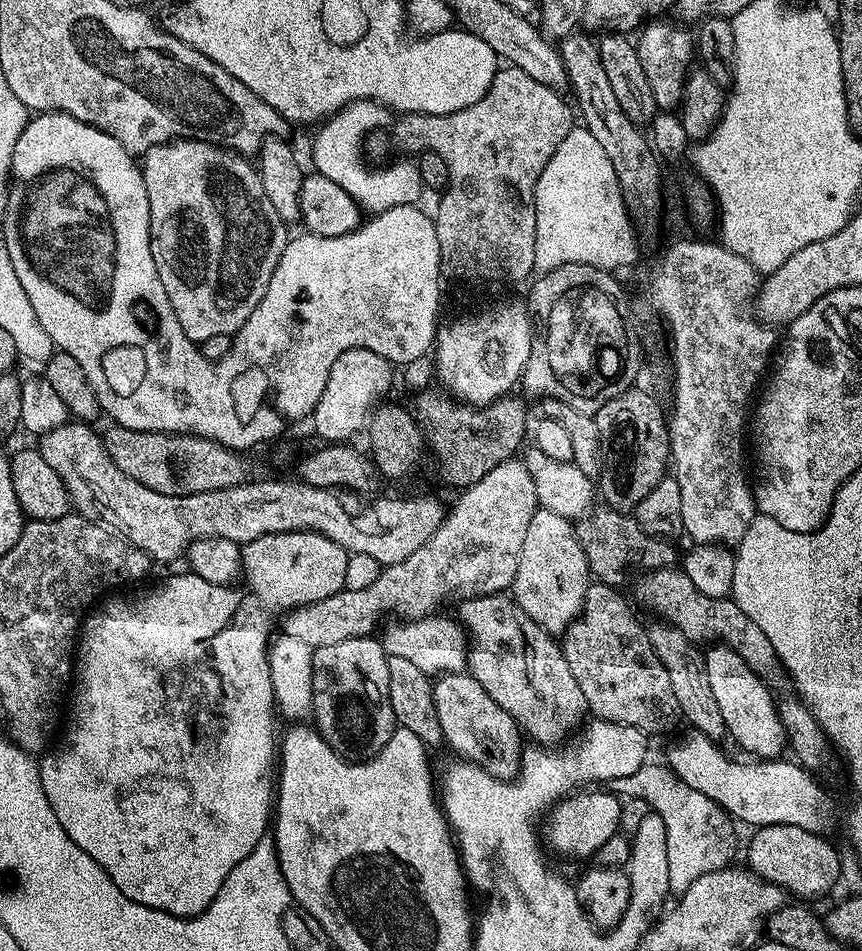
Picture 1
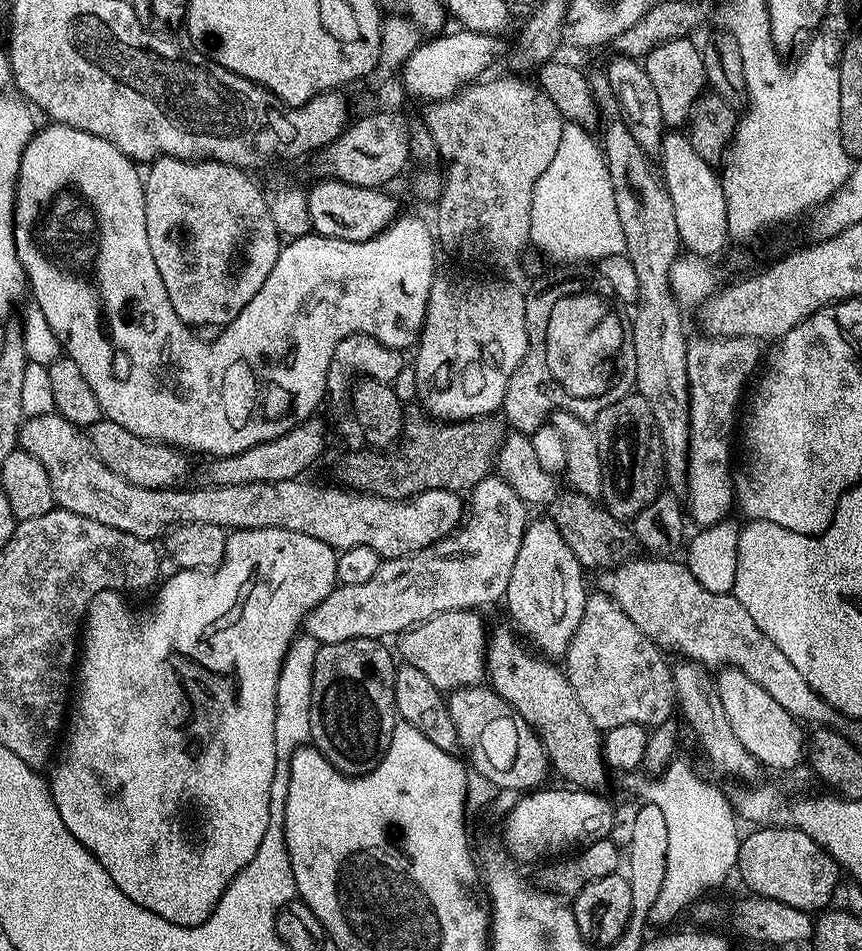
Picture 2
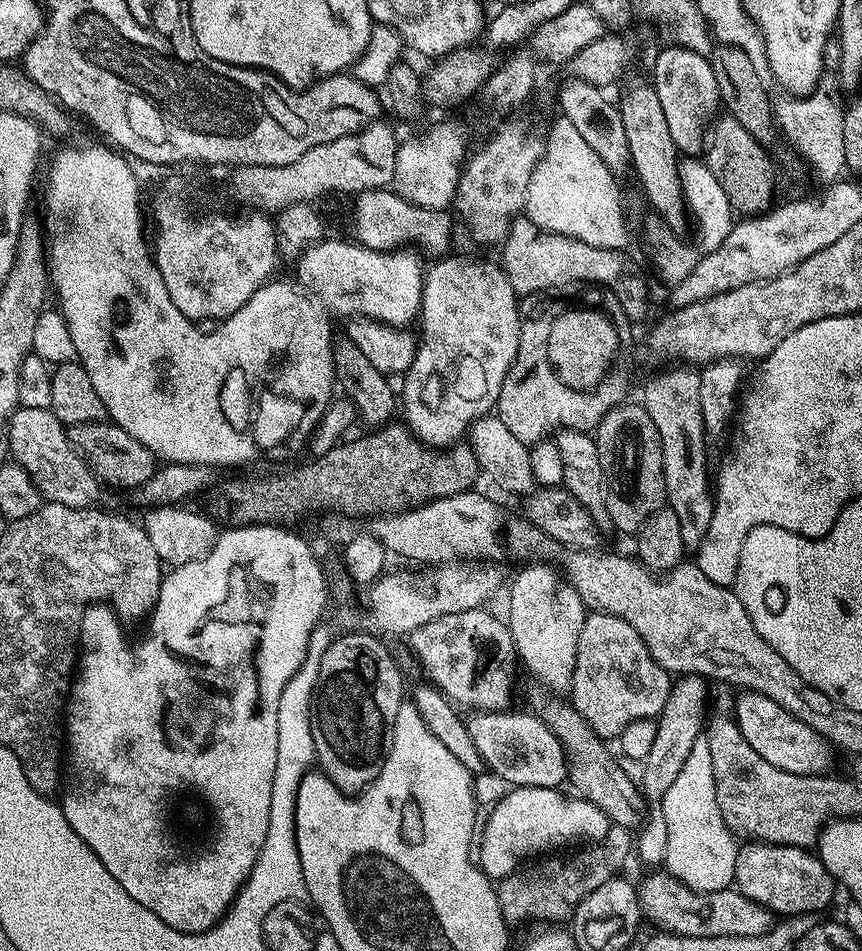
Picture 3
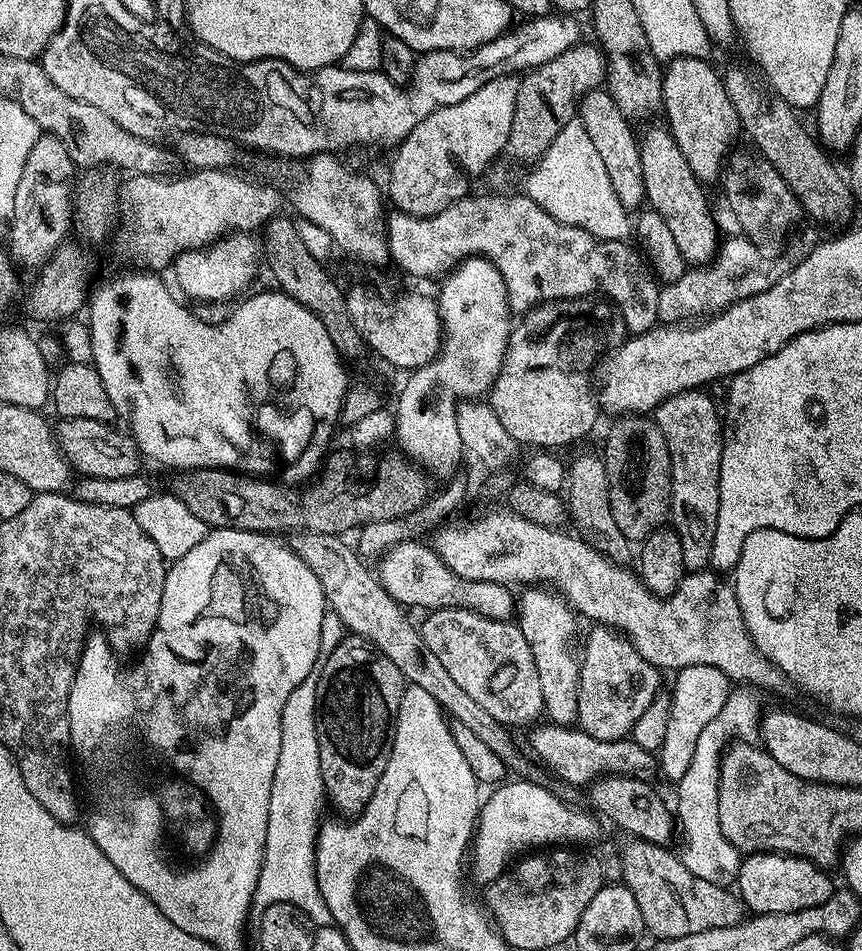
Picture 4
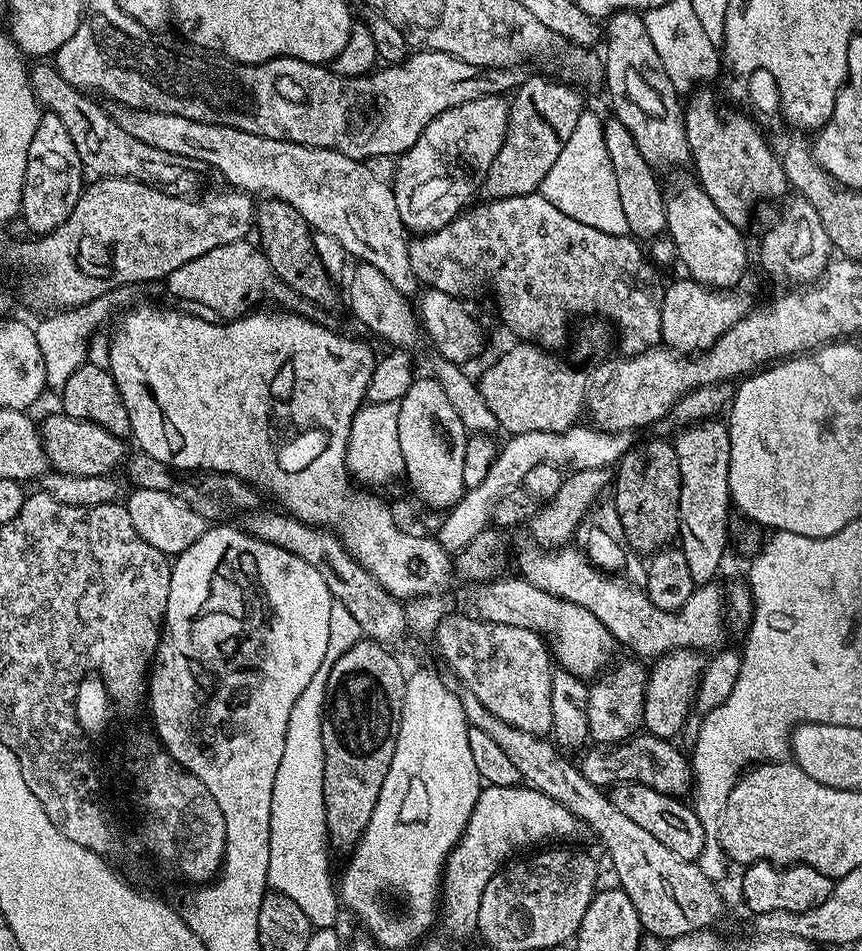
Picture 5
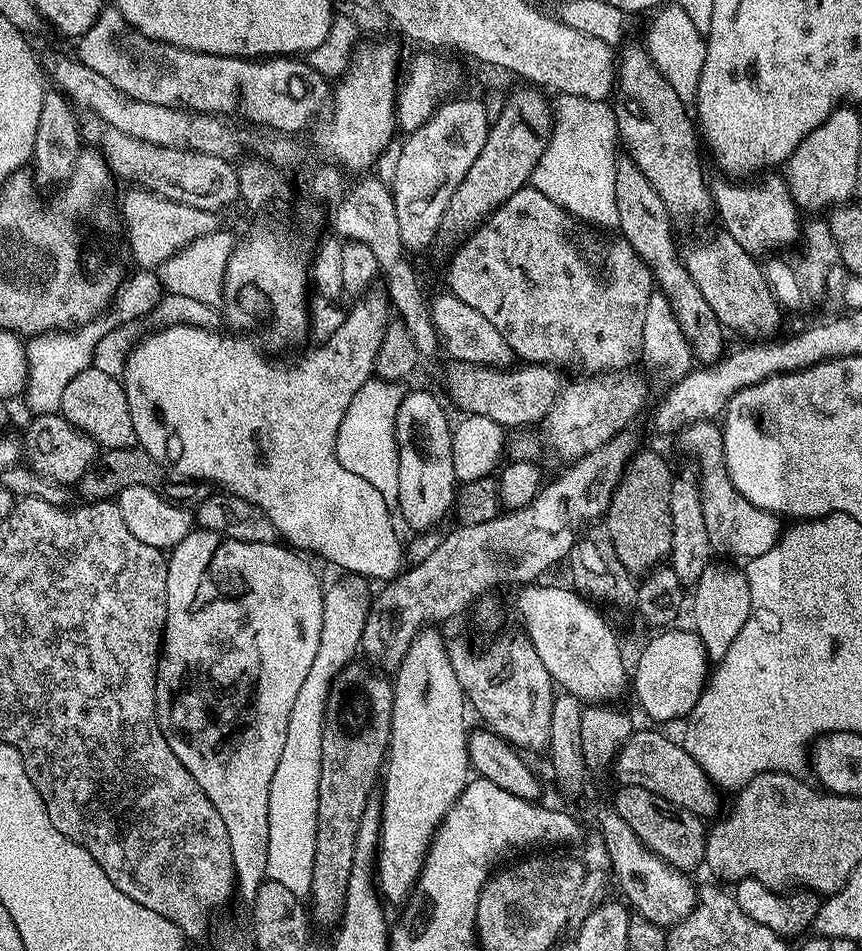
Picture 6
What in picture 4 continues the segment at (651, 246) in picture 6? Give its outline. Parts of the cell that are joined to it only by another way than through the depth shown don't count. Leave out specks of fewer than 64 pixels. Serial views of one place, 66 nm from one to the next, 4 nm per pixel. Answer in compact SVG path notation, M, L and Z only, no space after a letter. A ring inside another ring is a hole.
M606 90L588 92L581 98L578 105L578 119L586 126L586 134L590 134L590 142L594 142L594 147L598 149L598 154L602 158L602 163L606 165L606 174L610 174L610 183L614 186L614 194L618 194L618 202L629 210L636 210L645 203L644 183L642 182L642 160L640 158L640 141L637 133L632 133L633 121L622 114L618 102Z

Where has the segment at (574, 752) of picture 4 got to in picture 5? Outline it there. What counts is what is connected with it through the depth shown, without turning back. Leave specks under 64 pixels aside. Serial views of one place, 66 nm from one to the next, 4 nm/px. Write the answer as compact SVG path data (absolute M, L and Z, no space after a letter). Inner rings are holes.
M633 734L627 740L621 740L619 744L589 747L579 757L581 760L578 760L578 767L591 784L605 790L611 789L610 786L615 780L621 780L629 786L641 784L650 790L658 790L658 794L684 798L688 788L690 792L690 760L674 745L672 740L663 740L647 734Z

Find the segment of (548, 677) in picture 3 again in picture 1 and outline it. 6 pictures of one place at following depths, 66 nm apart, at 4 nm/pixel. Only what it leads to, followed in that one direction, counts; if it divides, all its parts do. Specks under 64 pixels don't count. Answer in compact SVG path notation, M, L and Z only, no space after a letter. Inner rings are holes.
M537 507L526 529L518 570L510 589L516 605L542 630L563 634L580 615L589 583L586 554L576 538L573 521L562 518L562 514L554 514L554 510Z

